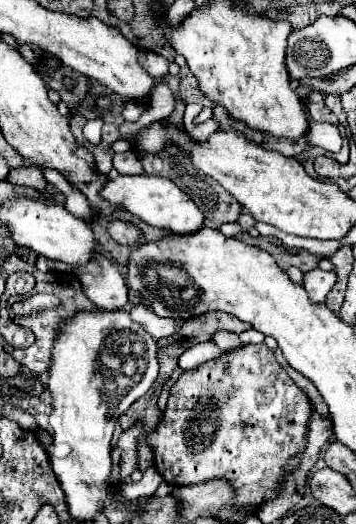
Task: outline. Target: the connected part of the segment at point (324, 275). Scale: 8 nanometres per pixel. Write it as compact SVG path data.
M313 269L313 271L305 273L303 287L305 287L311 303L315 303L315 305L325 303L327 293L333 289L335 279L337 279L335 273L329 273L329 271L323 271L323 269Z

